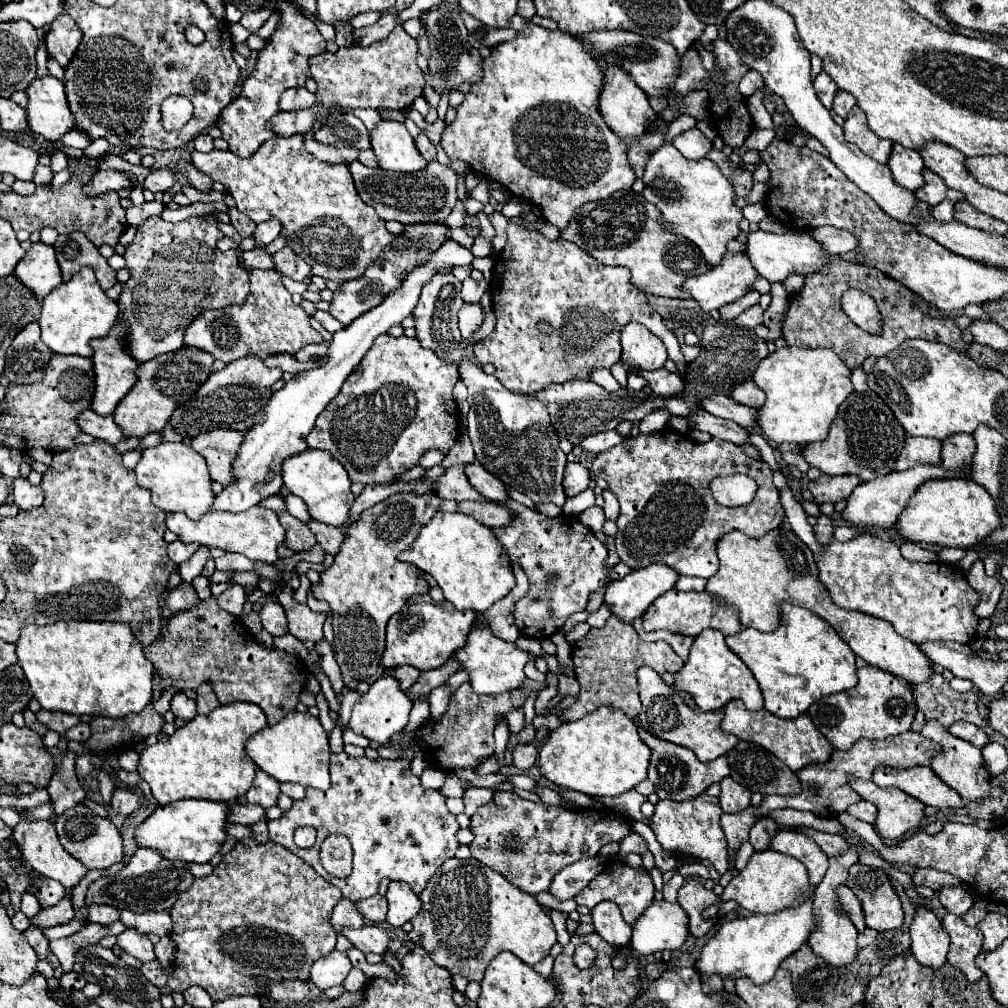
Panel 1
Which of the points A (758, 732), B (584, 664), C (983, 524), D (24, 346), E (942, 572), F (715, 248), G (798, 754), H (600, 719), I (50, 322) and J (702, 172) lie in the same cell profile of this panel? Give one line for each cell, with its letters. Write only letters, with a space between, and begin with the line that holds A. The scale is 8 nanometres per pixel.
A G
B
C
D
E
F J
H
I

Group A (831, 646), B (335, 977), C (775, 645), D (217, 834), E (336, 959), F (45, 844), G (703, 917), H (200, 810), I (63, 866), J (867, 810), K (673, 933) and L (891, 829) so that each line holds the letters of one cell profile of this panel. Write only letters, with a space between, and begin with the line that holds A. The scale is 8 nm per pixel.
A C
B E
D H
F I
G
J
K
L

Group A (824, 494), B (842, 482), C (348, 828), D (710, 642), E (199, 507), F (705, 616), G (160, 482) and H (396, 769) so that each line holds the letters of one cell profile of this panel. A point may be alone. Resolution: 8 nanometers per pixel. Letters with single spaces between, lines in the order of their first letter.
A B
C H
D
E G
F

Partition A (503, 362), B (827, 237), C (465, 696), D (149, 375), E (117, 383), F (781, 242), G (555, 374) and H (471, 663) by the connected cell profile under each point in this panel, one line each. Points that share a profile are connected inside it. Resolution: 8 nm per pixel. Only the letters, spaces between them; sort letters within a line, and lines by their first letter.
A G
B
C
D
E
F
H

